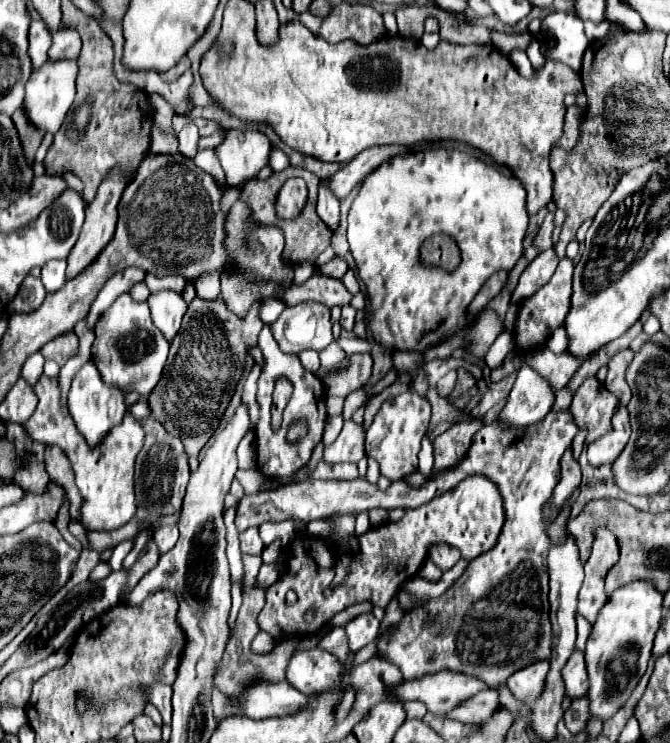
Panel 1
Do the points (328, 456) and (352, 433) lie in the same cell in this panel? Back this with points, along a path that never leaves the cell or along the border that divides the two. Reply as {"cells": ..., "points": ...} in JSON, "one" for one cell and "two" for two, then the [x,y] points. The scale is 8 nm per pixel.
{"cells":"one","points":[[340,440]]}

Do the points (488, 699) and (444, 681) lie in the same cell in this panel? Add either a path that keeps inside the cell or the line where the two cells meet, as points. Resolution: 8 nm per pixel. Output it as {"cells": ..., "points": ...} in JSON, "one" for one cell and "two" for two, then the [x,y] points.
{"cells":"two","points":[[445,714],[462,705],[464,701],[467,701],[467,698],[475,697],[475,694],[490,689]]}

